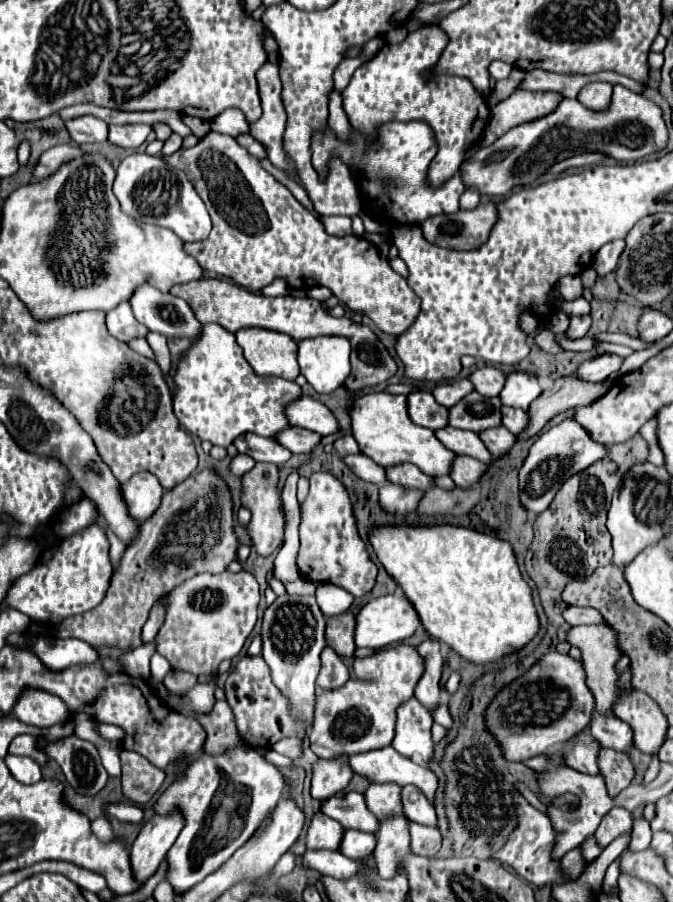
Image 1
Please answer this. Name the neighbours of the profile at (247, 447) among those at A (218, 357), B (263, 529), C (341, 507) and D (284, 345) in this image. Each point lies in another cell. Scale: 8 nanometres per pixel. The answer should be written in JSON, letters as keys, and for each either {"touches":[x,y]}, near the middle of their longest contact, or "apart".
{"A":{"touches":[253,433]},"B":{"touches":[269,462]},"C":"apart","D":"apart"}

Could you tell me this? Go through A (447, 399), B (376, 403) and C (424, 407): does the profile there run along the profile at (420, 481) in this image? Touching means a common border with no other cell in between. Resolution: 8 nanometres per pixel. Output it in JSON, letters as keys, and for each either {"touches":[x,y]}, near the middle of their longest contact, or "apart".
{"A":"apart","B":{"touches":[411,464]},"C":"apart"}

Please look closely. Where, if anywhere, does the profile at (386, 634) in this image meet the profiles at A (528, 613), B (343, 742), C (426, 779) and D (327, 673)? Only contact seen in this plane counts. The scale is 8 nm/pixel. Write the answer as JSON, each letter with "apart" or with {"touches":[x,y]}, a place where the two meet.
{"A":{"touches":[412,605]},"B":{"touches":[389,645]},"C":"apart","D":"apart"}

